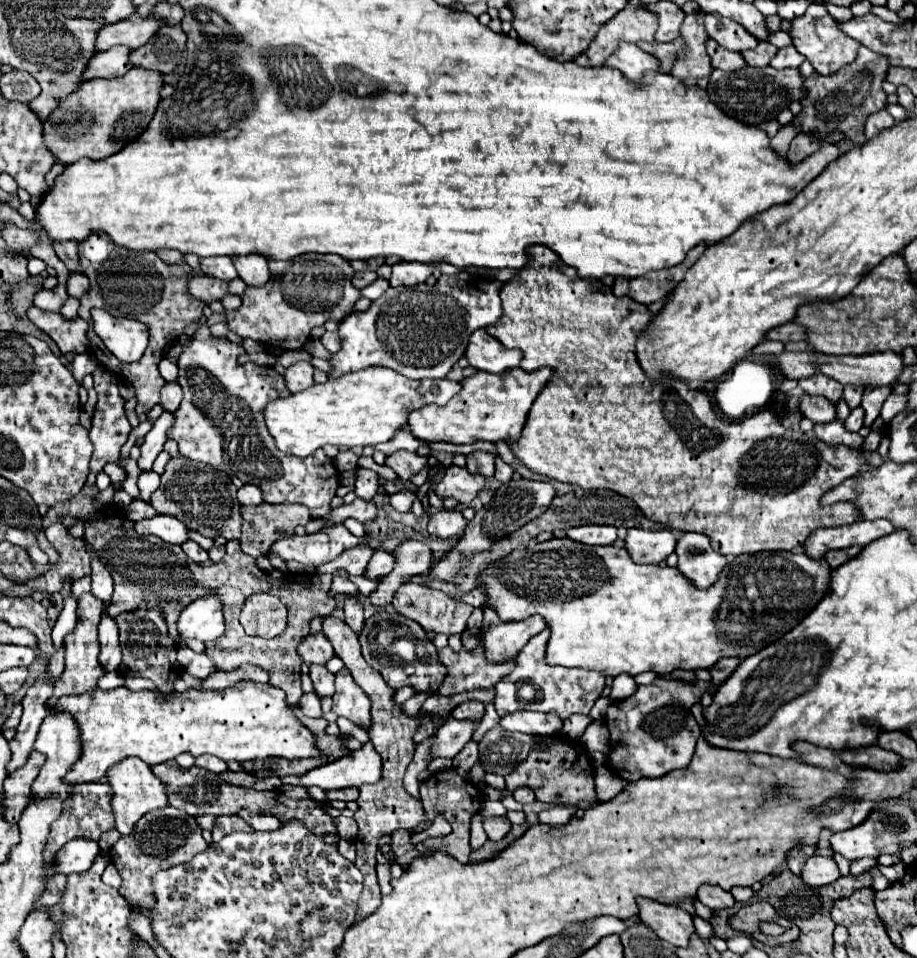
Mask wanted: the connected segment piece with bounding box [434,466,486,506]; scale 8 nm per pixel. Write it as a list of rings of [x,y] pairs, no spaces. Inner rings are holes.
[[[448,466],[446,476],[440,480],[434,492],[440,498],[452,496],[460,504],[468,506],[478,496],[478,492],[484,488],[484,482],[486,482],[484,476],[474,476],[466,472],[466,468],[460,468],[460,466]]]

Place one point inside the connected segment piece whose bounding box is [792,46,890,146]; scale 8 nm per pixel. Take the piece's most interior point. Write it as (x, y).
(839, 103)

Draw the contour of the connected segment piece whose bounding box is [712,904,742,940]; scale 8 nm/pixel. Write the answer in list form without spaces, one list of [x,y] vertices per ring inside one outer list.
[[[736,904],[732,910],[714,912],[714,920],[712,920],[712,926],[714,926],[714,934],[716,934],[718,938],[722,938],[722,940],[728,940],[728,938],[732,938],[732,936],[736,936],[736,934],[738,934],[738,930],[730,928],[726,920],[728,920],[732,914],[736,914],[740,908],[742,908],[742,904]]]

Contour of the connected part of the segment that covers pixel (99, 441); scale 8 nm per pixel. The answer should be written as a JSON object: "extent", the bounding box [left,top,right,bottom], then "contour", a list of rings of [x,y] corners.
{"extent":[86,368,130,485],"contour":[[[98,368],[94,372],[94,390],[98,392],[98,402],[96,402],[96,410],[94,410],[94,418],[92,418],[92,428],[90,428],[90,440],[94,444],[94,454],[92,454],[92,462],[90,462],[90,474],[87,477],[86,484],[94,485],[96,475],[106,462],[118,462],[120,460],[120,448],[126,444],[128,434],[130,434],[130,422],[128,416],[124,412],[124,400],[118,392],[118,376],[114,376],[112,372],[106,372],[104,368]]]}

